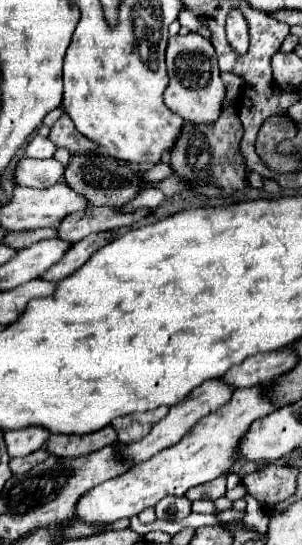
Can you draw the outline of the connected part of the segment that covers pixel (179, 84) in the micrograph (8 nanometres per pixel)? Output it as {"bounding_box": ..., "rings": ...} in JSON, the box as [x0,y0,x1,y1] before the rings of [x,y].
{"bounding_box":[164,34,226,124],"rings":[[[178,34],[168,42],[166,64],[168,64],[168,76],[170,76],[170,84],[164,92],[166,106],[174,114],[182,116],[186,122],[196,122],[196,124],[216,122],[222,110],[222,102],[226,98],[226,86],[216,66],[214,46],[198,34],[186,34],[186,36]]]}

